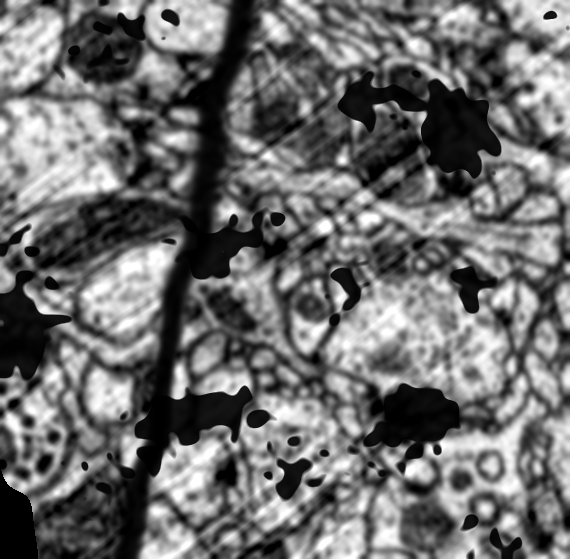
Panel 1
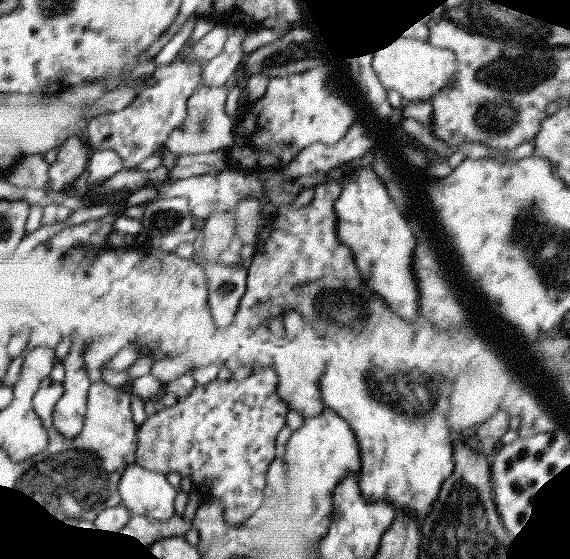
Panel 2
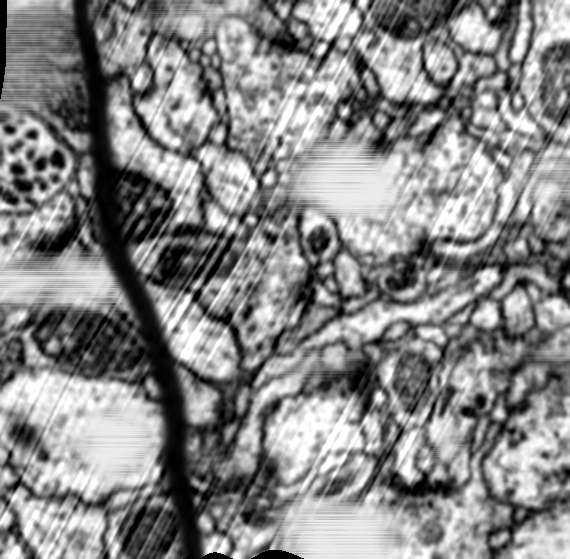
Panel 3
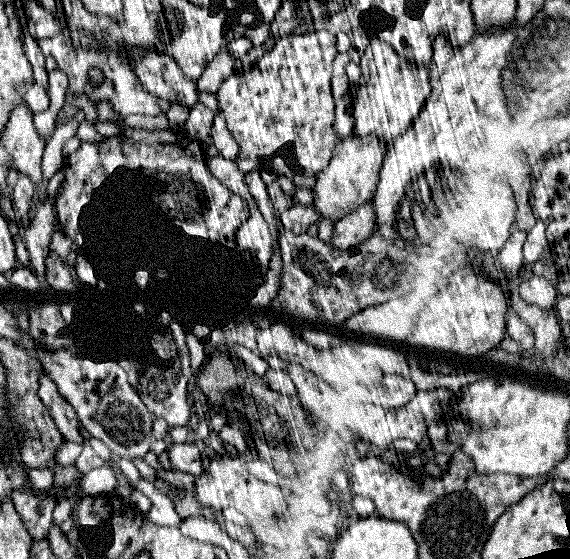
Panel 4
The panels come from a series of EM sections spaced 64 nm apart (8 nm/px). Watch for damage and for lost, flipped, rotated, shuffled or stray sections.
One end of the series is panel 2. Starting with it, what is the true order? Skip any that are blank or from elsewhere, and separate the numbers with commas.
2, 3, 1, 4

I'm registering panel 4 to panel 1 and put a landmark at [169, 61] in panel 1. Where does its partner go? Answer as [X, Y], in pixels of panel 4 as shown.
[393, 513]

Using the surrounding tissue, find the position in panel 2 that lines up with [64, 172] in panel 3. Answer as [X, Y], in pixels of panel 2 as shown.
[514, 453]

